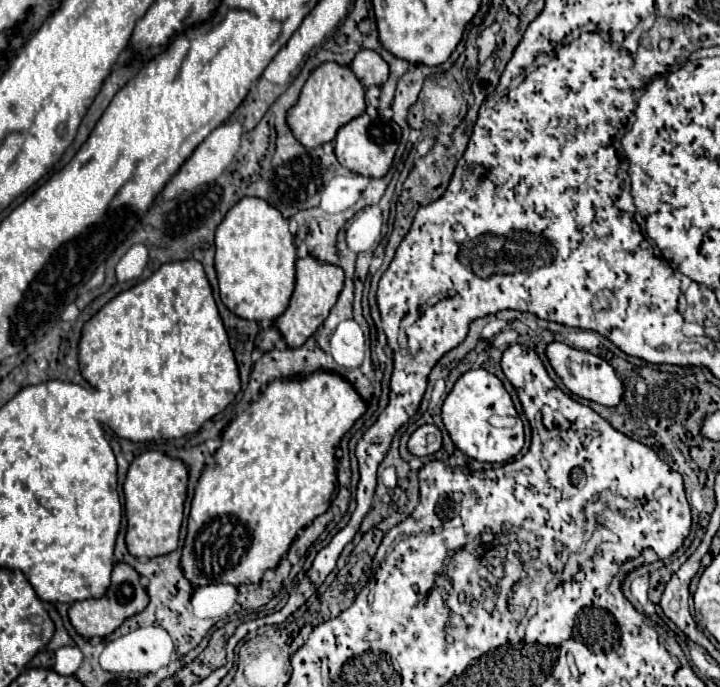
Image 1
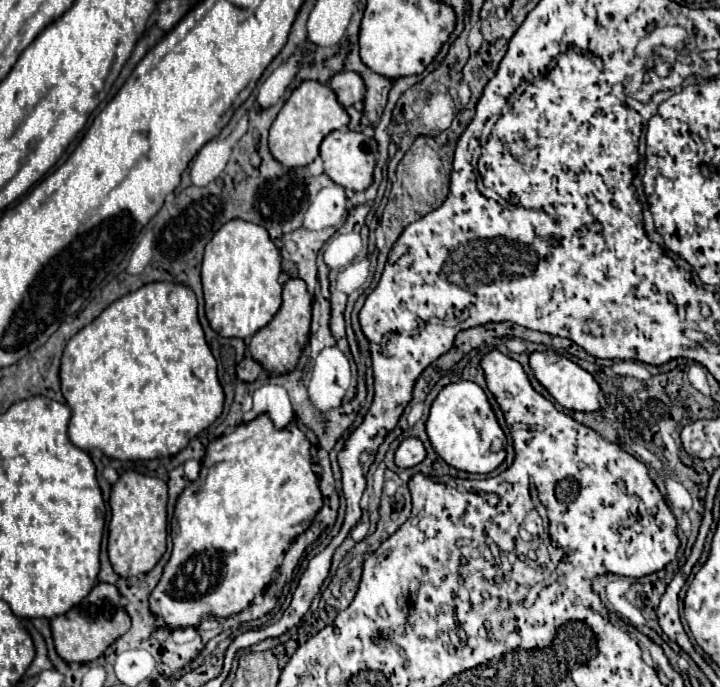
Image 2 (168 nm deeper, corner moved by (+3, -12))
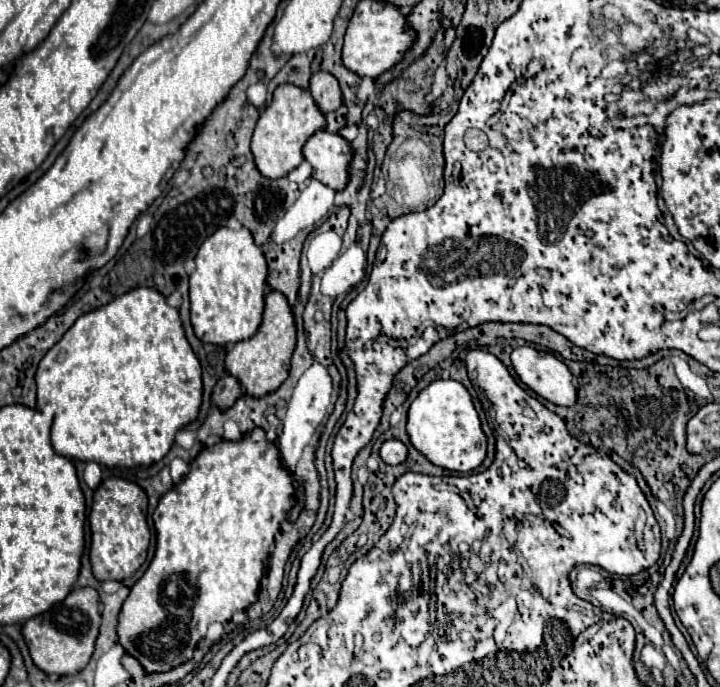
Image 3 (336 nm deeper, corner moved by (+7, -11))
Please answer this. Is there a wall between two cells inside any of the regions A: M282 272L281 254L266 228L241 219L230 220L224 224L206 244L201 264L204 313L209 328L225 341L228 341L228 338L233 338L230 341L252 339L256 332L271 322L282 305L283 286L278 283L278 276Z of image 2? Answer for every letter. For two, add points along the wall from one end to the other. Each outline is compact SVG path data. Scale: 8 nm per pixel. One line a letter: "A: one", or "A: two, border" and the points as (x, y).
A: one

